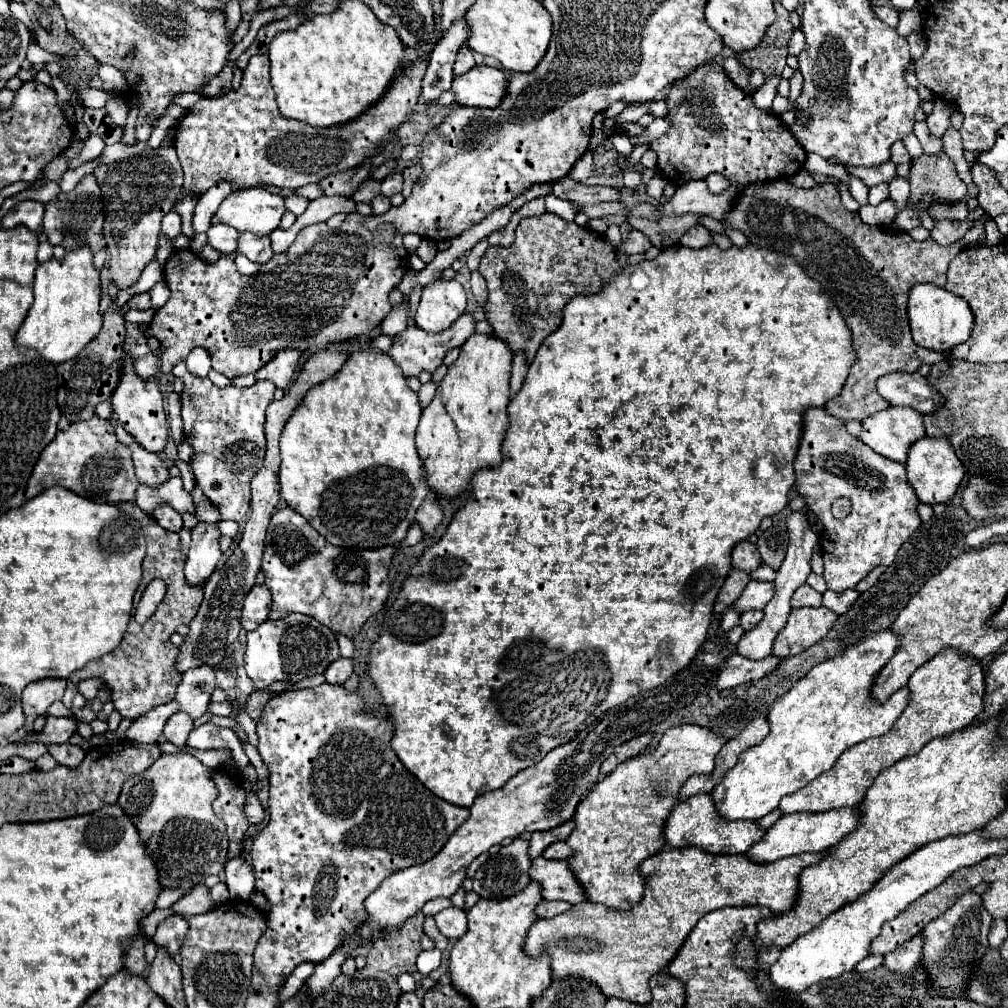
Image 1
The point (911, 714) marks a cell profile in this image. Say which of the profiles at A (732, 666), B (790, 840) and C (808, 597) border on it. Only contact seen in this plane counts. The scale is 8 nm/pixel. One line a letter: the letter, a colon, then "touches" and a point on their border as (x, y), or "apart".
A: apart
B: touches (819, 811)
C: apart

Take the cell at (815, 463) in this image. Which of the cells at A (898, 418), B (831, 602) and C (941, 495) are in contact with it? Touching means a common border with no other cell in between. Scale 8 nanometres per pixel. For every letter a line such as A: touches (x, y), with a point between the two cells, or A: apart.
A: touches (879, 453)
B: touches (840, 590)
C: touches (909, 483)

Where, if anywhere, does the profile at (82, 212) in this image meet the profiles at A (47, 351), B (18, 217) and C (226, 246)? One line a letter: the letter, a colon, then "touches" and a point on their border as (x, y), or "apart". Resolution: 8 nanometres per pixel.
A: touches (80, 249)
B: touches (43, 215)
C: apart

